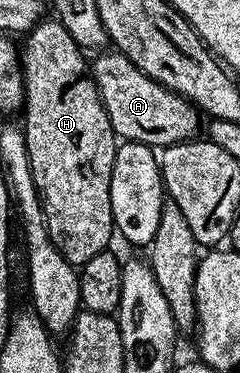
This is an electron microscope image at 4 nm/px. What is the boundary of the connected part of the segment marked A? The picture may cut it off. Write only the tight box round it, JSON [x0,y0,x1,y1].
[90,52,201,148]

